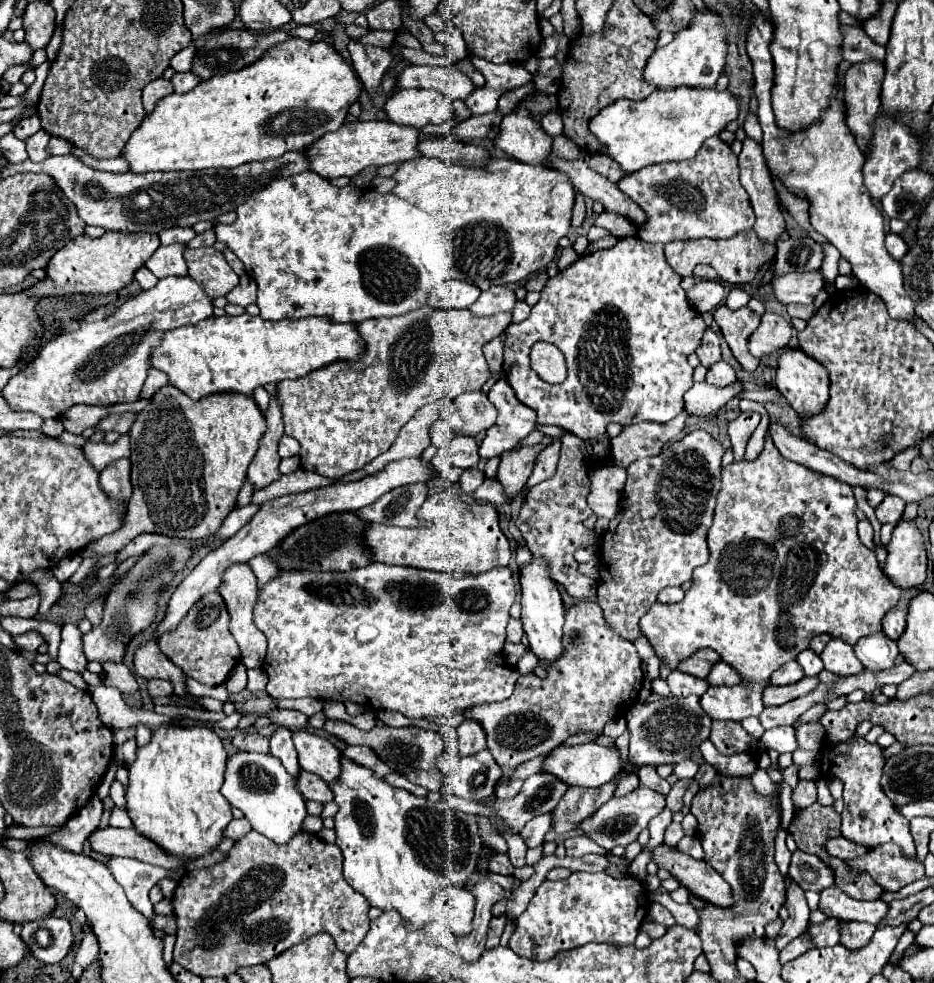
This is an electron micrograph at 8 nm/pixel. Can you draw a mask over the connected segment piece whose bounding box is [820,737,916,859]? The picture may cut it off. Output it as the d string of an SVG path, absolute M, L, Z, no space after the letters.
M850 737L848 741L826 741L824 749L820 751L820 773L826 777L834 777L840 779L844 783L844 811L842 811L842 835L846 839L852 839L856 843L864 843L868 847L878 847L884 843L896 843L902 851L904 857L914 859L916 857L916 845L914 839L910 835L910 823L908 819L904 819L904 815L900 815L900 811L896 811L896 805L884 795L884 789L880 787L880 775L884 769L886 757L884 757L884 747L880 747L878 743L868 743L864 737Z

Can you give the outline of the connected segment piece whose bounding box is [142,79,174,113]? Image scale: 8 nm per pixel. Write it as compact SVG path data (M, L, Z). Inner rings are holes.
M156 79L156 81L150 81L150 83L144 87L144 91L142 91L142 93L144 93L142 103L144 103L146 113L154 109L158 97L166 97L166 95L170 95L172 91L174 91L174 87L172 87L172 83L170 83L168 79Z

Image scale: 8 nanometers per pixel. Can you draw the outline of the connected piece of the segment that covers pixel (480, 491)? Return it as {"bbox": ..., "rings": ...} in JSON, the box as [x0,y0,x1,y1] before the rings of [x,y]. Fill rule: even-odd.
{"bbox":[474,477,508,505],"rings":[[[486,477],[486,481],[476,489],[474,497],[488,501],[488,503],[494,503],[494,505],[508,503],[508,495],[504,495],[504,487],[500,487],[500,481],[496,477],[494,479]]]}

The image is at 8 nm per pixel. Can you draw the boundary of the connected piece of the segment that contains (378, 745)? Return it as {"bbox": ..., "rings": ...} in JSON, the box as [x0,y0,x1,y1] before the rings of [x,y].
{"bbox":[324,719,444,775],"rings":[[[326,719],[324,729],[330,735],[336,735],[338,739],[344,739],[348,745],[372,747],[380,755],[380,759],[384,759],[392,769],[396,769],[402,775],[406,775],[414,769],[424,769],[424,771],[436,769],[436,761],[444,753],[442,733],[436,733],[436,731],[410,731],[410,727],[394,729],[394,727],[386,727],[386,725],[384,727],[374,727],[372,731],[360,731],[354,725],[350,725],[346,721],[338,721],[338,719]]]}

